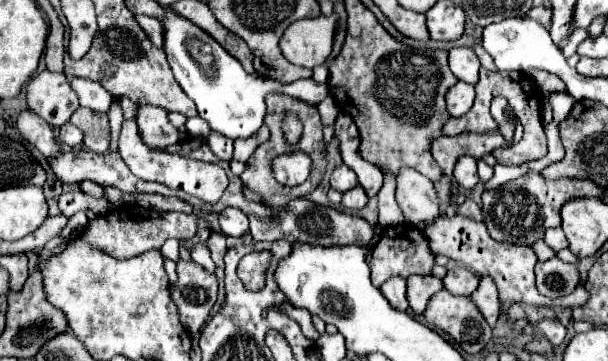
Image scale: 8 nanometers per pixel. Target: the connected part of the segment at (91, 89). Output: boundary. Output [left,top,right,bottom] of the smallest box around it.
[70,79,112,113]

